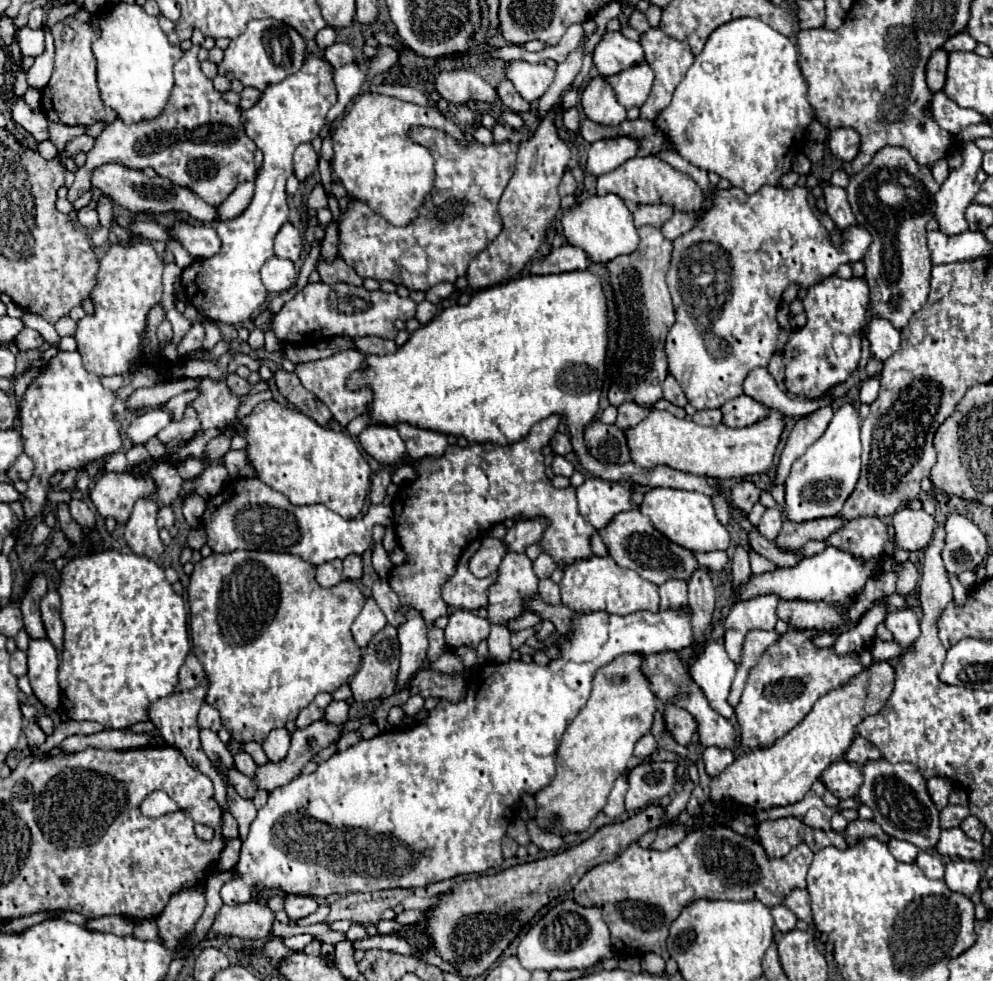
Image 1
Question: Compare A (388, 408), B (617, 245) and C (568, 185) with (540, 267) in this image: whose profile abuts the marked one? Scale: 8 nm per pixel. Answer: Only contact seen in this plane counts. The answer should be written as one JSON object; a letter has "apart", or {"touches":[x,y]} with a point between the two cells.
{"A":{"touches":[556,273]},"B":{"touches":[580,249]},"C":"apart"}

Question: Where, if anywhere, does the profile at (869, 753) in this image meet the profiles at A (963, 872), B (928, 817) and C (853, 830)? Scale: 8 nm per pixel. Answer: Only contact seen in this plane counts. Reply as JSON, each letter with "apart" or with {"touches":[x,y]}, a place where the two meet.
{"A":"apart","B":{"touches":[871,760]},"C":"apart"}

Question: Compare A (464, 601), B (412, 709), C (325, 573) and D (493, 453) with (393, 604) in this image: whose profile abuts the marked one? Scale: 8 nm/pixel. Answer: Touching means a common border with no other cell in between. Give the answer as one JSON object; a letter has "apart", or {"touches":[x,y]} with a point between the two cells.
{"A":"apart","B":"apart","C":"apart","D":{"touches":[394,592]}}

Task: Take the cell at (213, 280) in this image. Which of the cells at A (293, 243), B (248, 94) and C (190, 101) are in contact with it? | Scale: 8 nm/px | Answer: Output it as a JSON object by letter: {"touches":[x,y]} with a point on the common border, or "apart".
{"A":{"touches":[276,235]},"B":{"touches":[253,104]},"C":{"touches":[245,131]}}

